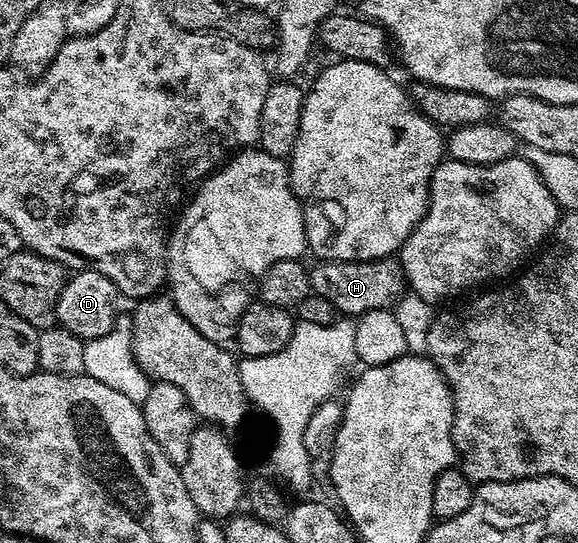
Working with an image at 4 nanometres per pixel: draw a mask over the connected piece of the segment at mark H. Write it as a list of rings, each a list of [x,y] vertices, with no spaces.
[[[396,257],[371,259],[365,263],[330,263],[320,261],[308,272],[312,286],[311,294],[324,295],[341,316],[359,317],[371,311],[386,311],[395,308],[406,294],[404,270]]]

